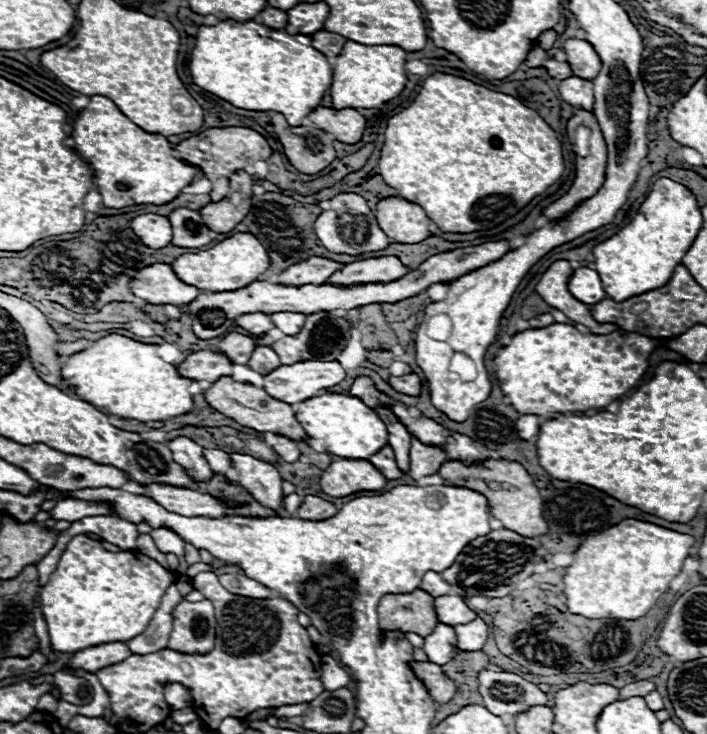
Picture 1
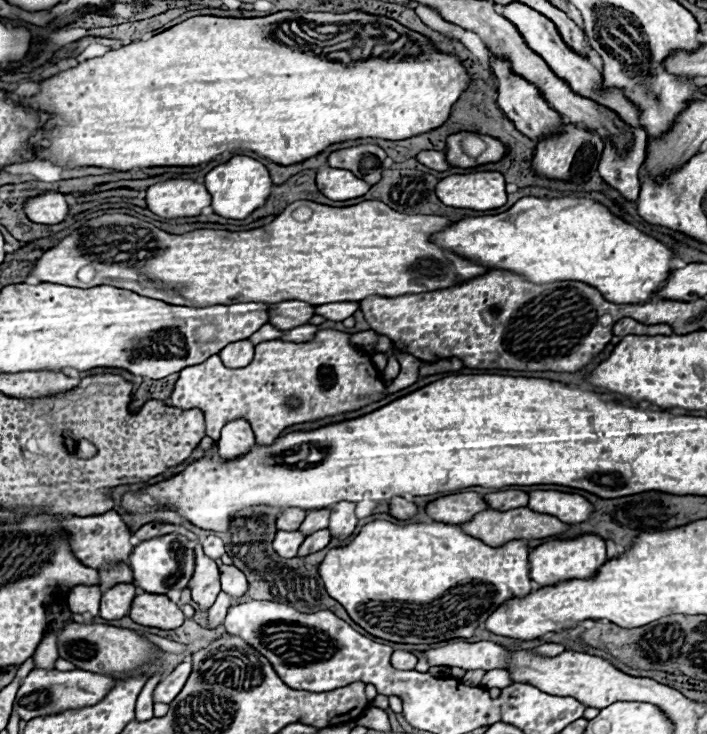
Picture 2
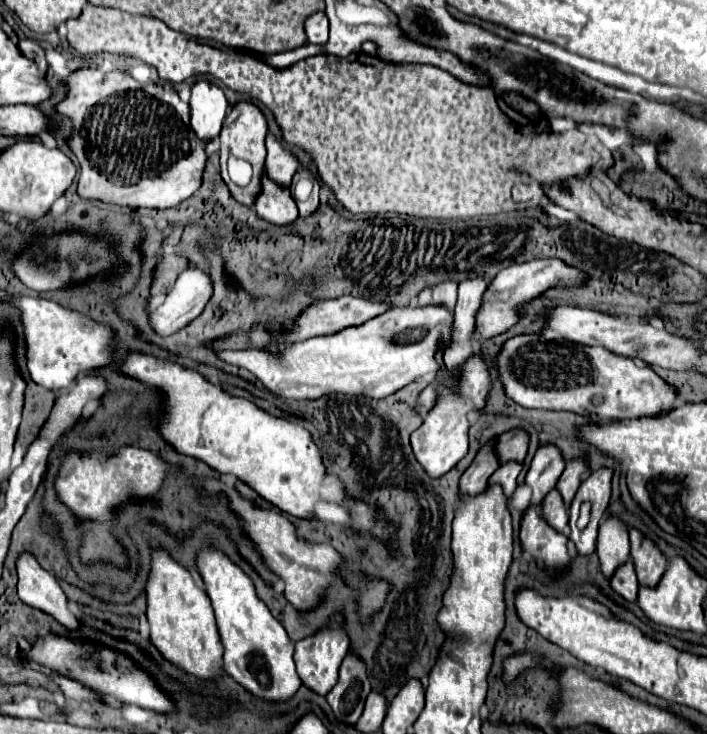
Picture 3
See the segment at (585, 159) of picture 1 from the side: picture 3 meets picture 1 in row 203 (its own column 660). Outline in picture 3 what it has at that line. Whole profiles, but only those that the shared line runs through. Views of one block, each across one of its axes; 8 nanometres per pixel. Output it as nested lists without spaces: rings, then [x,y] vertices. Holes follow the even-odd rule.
[[[630,530],[630,558],[634,562],[640,586],[654,588],[666,572],[666,558],[660,554],[654,542],[644,538],[638,530]]]

